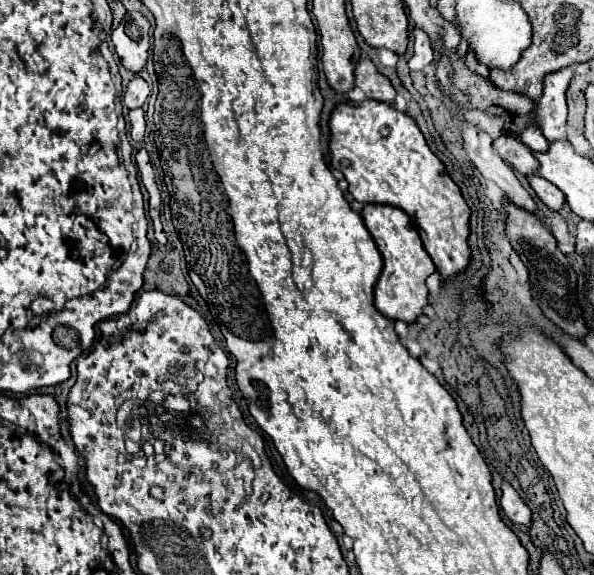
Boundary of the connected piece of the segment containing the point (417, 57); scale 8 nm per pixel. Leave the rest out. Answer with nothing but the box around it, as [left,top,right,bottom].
[408,28,432,70]

